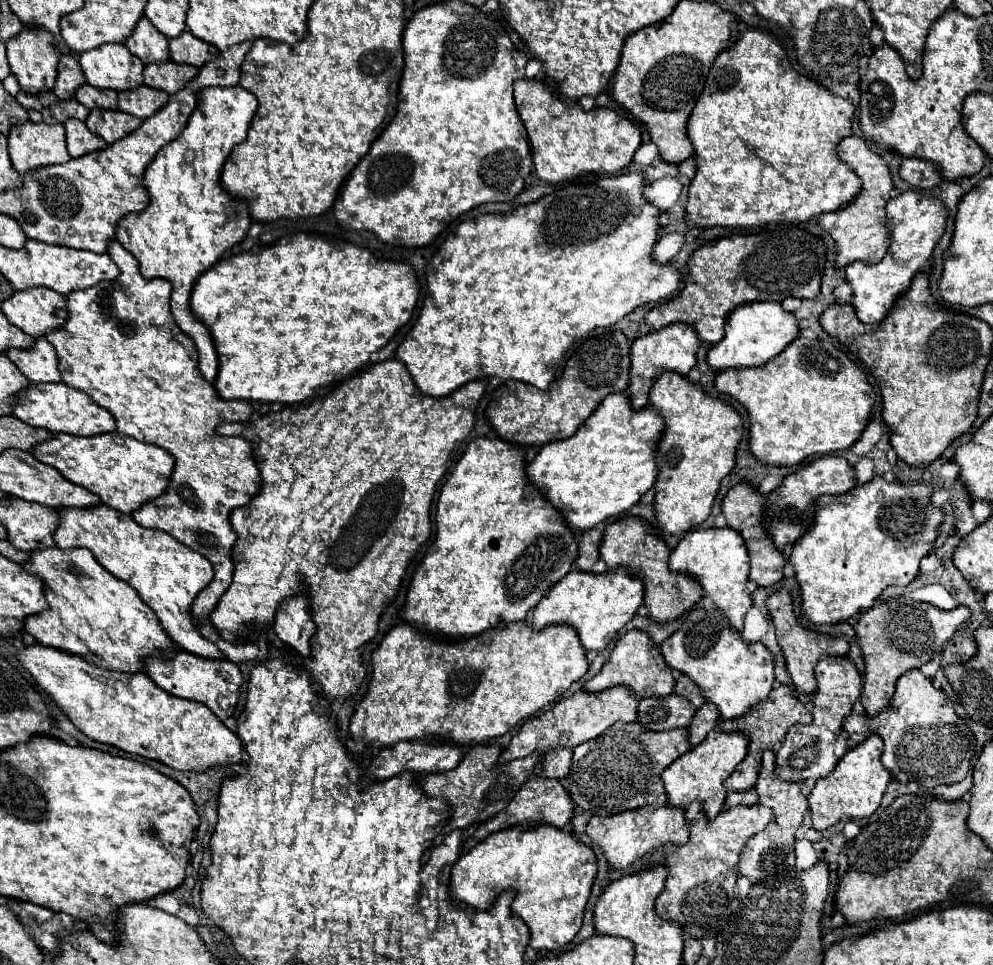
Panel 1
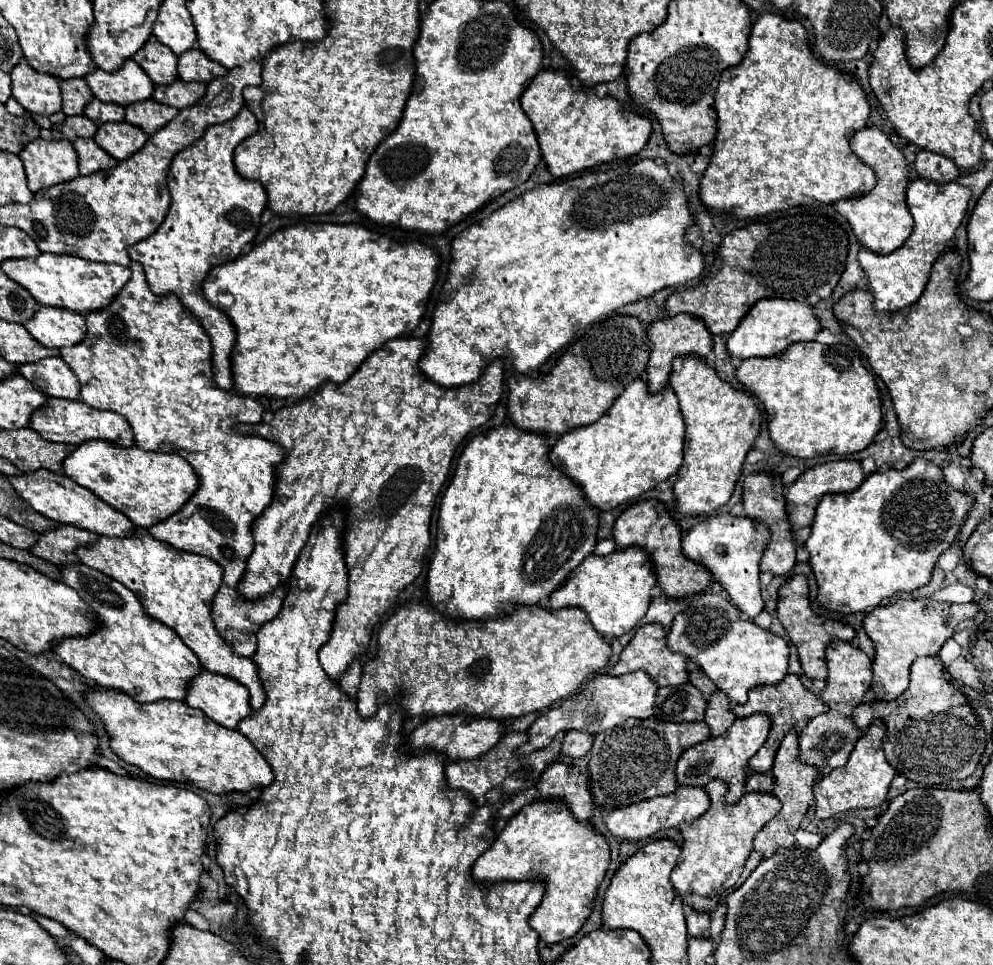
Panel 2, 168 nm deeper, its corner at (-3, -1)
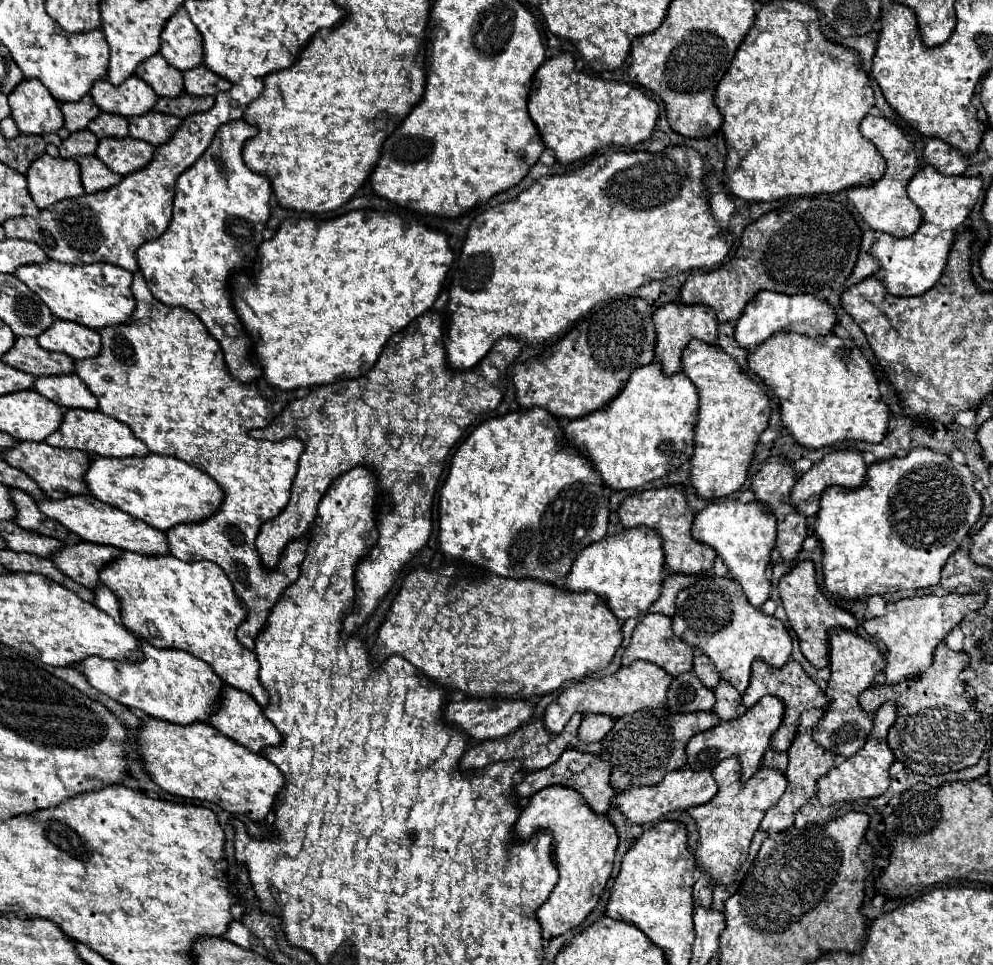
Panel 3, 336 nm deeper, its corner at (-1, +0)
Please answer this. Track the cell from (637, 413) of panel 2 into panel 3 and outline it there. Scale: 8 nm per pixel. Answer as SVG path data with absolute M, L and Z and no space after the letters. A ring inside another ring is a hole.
M650 363L646 367L640 367L630 375L624 389L618 393L616 399L612 399L606 407L574 419L568 423L566 439L570 439L586 457L590 459L592 467L602 475L604 485L618 491L618 489L636 489L644 483L650 483L654 479L664 477L666 473L676 471L682 463L690 461L694 455L694 425L698 421L698 391L696 385L682 373L664 375L660 363Z

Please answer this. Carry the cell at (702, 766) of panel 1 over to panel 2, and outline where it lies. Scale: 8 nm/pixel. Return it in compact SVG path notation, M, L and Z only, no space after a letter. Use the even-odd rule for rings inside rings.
M746 716L738 718L728 732L708 738L702 744L696 744L688 748L676 766L676 780L678 786L706 786L712 780L722 780L728 788L726 792L726 804L736 804L744 794L744 782L746 782L746 764L748 760L758 752L758 748L764 744L770 730L770 718L768 716Z

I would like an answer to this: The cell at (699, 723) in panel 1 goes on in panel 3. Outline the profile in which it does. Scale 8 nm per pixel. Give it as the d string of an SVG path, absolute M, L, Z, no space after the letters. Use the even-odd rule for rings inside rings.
M720 681L716 687L714 687L714 693L716 693L716 705L714 705L714 713L720 715L722 721L730 721L730 719L736 719L740 717L746 707L742 705L742 695L726 681Z

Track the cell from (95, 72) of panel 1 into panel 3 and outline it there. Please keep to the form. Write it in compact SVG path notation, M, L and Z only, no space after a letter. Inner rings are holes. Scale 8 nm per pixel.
M132 75L118 87L108 81L96 81L90 95L104 113L122 115L126 119L150 113L154 103L158 101L154 89L142 83L142 79L138 79L136 75Z

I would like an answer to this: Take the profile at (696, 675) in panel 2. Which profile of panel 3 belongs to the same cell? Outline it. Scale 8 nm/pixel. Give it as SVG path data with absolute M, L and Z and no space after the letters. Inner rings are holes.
M698 649L694 651L694 673L710 689L714 689L718 685L718 681L720 681L720 675L718 675L716 667L712 665L712 661Z

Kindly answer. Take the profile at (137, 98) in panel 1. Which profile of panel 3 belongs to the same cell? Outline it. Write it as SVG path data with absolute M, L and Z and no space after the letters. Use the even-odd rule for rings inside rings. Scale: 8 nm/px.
M150 111L150 115L134 117L128 123L130 123L132 139L140 139L140 141L146 141L146 143L158 147L162 143L168 143L174 137L174 131L178 129L178 123L182 123L182 121L176 117L164 115L164 113Z

